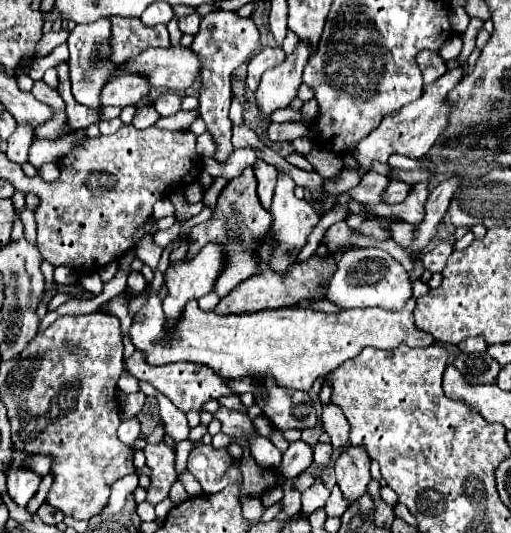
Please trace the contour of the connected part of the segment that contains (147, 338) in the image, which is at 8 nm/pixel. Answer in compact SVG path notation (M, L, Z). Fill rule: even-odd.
M146 235L137 246L135 257L154 271L154 279L147 286L147 290L151 292L149 302L133 318L129 334L135 348L143 350L145 360L153 366L163 366L171 362L197 362L211 366L225 378L273 376L279 386L307 392L319 376L325 376L327 372L335 370L347 358L359 354L365 346L393 350L403 342L409 347L427 347L434 345L434 342L437 344L431 334L417 330L413 320L415 298L411 298L399 312L389 312L383 308L353 308L335 314L325 314L315 312L311 308L291 306L239 316L217 316L215 312L201 312L197 302L190 300L179 319L177 338L167 346L159 346L155 344L155 340L163 336L165 322L162 301L159 300L164 275L157 269L162 249L154 243L152 235Z

